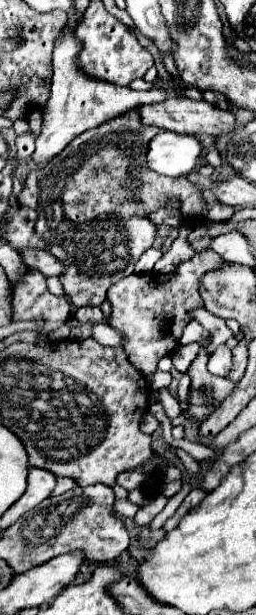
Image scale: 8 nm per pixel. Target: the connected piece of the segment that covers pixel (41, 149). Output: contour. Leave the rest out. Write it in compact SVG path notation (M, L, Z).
M64 27L64 33L54 49L54 75L52 75L50 99L42 109L42 131L36 137L36 151L32 153L32 163L36 165L48 163L82 131L92 129L112 117L118 117L136 105L154 105L166 101L168 97L166 89L156 87L150 91L134 91L130 87L110 85L82 75L82 71L78 71L78 65L74 63L78 51L80 51L80 43L74 39L74 33L68 27Z

